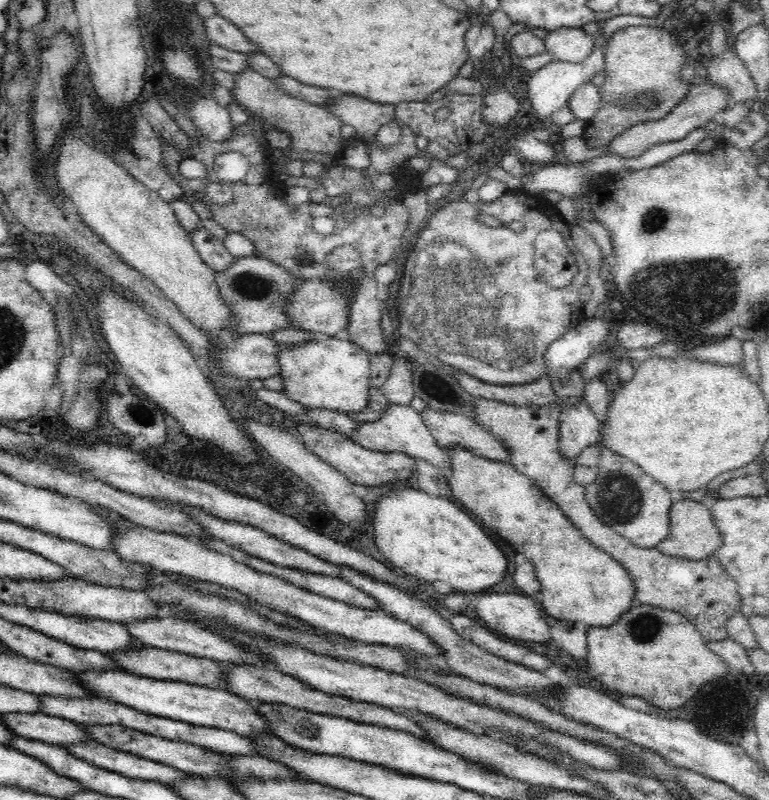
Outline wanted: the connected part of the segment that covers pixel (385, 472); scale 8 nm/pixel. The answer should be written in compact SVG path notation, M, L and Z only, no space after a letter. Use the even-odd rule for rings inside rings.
M297 423L294 430L297 430L299 433L301 439L298 440L302 441L312 454L326 462L329 466L332 466L335 470L340 471L352 484L375 487L387 482L394 483L396 481L408 480L410 474L413 474L415 460L412 457L408 457L407 454L366 449L354 443L350 437L318 425Z

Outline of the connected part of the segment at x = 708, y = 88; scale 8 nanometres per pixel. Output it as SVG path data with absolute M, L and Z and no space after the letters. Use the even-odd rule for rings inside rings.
M698 80L691 84L684 98L678 100L678 104L668 112L669 114L660 121L647 121L639 123L624 130L622 134L614 136L610 144L606 146L605 155L618 155L622 158L631 159L640 156L648 148L663 142L682 140L692 130L704 127L709 121L720 118L726 109L726 93L708 82Z

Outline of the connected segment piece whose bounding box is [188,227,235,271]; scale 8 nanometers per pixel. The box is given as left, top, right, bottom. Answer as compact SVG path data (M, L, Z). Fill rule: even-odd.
M198 227L196 230L188 231L188 235L190 235L190 241L192 241L194 249L198 251L201 260L208 267L212 267L212 270L226 270L228 265L235 262L235 258L228 253L220 240L214 237L208 229Z

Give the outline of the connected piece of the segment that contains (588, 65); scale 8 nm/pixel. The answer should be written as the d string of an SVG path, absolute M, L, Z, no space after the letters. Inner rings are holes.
M600 31L600 42L593 47L592 53L582 62L569 63L553 60L530 74L527 80L527 93L538 120L548 119L554 112L563 108L579 86L586 84L595 74L602 73L604 70L605 42L606 35Z

